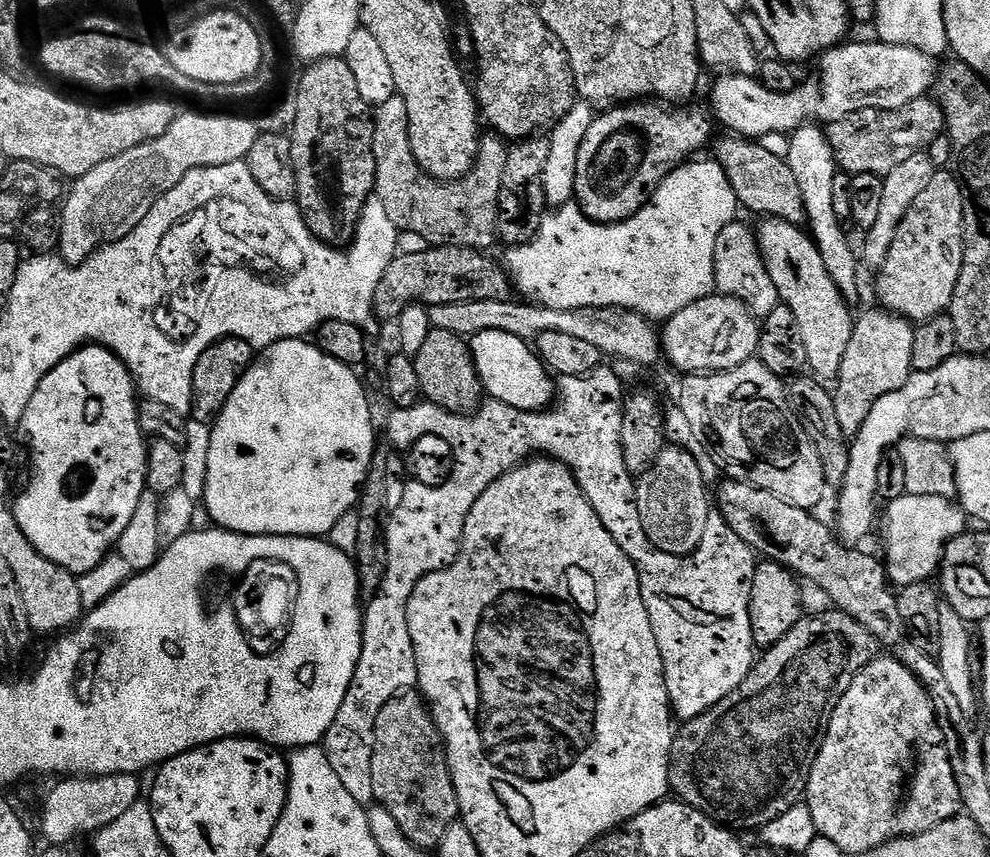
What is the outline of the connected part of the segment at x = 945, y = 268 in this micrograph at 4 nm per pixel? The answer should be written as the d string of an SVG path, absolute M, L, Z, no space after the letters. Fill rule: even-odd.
M937 170L930 178L930 186L914 198L906 218L898 226L892 239L886 262L878 269L880 276L876 280L876 292L880 295L878 302L881 309L887 309L896 316L903 316L911 322L923 322L935 316L945 315L954 298L954 286L958 286L958 274L962 274L964 257L964 190L951 171Z

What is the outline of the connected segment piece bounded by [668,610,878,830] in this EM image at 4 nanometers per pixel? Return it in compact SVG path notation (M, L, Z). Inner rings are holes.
M831 611L816 612L813 616L801 615L794 630L790 630L790 634L786 634L786 638L782 638L777 644L772 645L763 653L762 658L757 659L756 663L752 665L750 674L744 679L742 686L738 686L738 690L734 690L734 694L722 698L722 702L718 702L718 706L706 710L706 714L698 714L698 718L685 720L679 725L672 742L672 753L668 763L668 782L671 791L684 803L694 806L700 812L705 812L717 824L731 826L736 830L741 830L740 828L761 830L767 824L782 818L796 804L801 803L802 797L808 790L810 770L816 761L820 742L824 738L824 731L828 729L828 718L832 715L832 709L838 706L842 694L846 694L846 690L850 690L850 682L854 682L854 678L859 674L861 668L866 667L878 656L878 652L876 652L878 641L874 638L874 634L870 634L870 630L866 630L866 626L862 626L854 617L847 616L844 612Z

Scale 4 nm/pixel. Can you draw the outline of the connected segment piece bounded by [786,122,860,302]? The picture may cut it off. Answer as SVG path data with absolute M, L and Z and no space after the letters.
M812 122L791 133L789 140L790 154L786 159L803 193L809 233L818 246L826 270L830 270L830 278L834 278L845 300L855 302L860 296L860 272L856 269L858 252L848 245L848 236L844 233L845 225L838 214L834 214L834 178L838 171L834 150L829 144L827 133Z

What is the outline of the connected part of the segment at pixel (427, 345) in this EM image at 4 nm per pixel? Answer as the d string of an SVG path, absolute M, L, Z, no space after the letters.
M433 328L416 357L415 370L421 395L429 402L448 412L460 412L469 415L480 407L484 391L474 366L472 349L469 343L448 330Z

